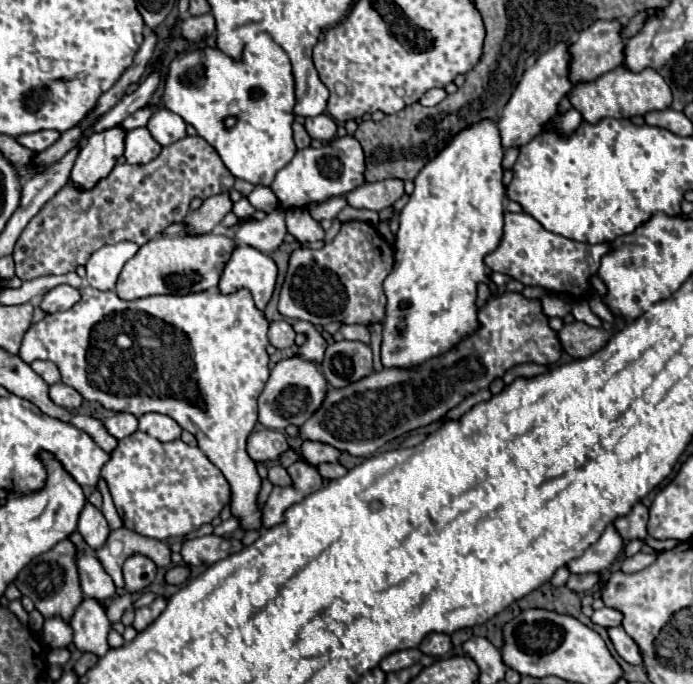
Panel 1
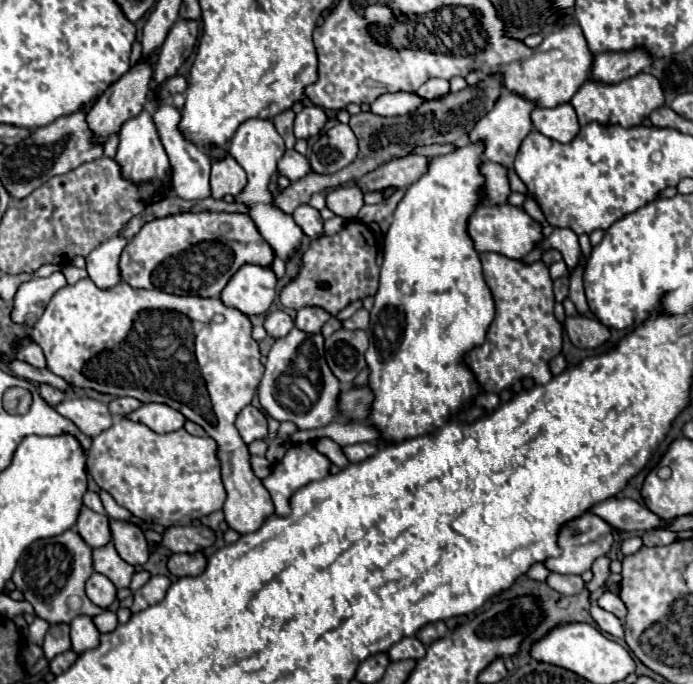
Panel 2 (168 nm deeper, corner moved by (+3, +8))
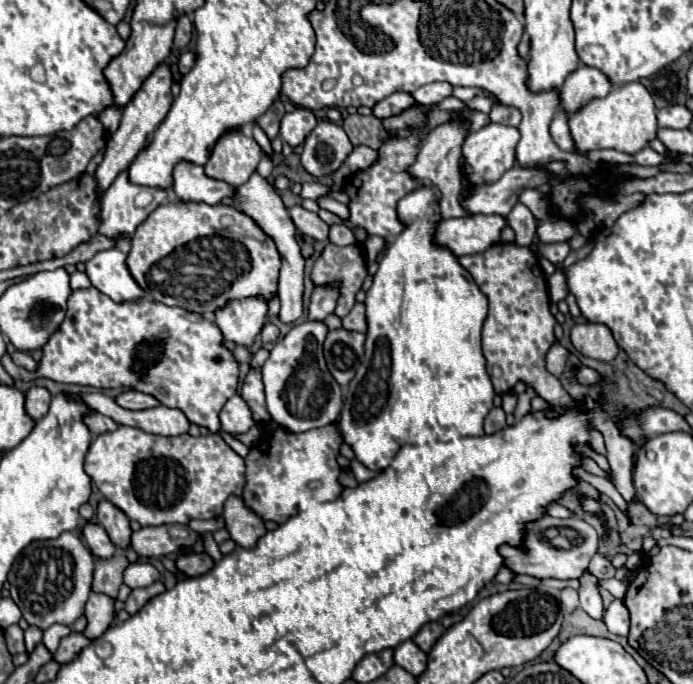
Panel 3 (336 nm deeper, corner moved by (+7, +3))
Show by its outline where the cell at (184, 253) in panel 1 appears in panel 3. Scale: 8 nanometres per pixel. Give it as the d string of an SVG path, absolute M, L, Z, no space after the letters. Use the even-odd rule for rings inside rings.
M178 201L158 205L148 219L136 227L136 233L132 235L132 249L128 253L128 269L136 283L146 291L148 299L212 317L216 309L226 307L234 299L274 299L278 295L280 253L274 239L266 235L262 227L244 211L222 203L206 205L196 201Z

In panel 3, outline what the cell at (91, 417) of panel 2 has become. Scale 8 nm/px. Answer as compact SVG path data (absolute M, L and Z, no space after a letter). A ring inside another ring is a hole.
M90 413L84 417L86 425L90 427L92 435L102 435L102 433L108 433L108 431L116 431L118 429L118 423L106 415L100 415L100 413Z

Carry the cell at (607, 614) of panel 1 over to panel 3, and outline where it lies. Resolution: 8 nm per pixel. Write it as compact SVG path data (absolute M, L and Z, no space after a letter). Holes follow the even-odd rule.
M614 599L610 603L610 607L604 613L604 623L608 627L610 633L614 635L628 635L630 629L630 613L626 609L626 605L618 599Z

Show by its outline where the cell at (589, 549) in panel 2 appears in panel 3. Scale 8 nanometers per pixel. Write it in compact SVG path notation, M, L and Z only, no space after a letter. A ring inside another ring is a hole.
M540 517L536 521L530 521L524 525L524 537L522 537L522 545L512 547L512 545L500 545L500 555L504 559L504 567L508 567L512 573L522 573L522 575L532 575L538 579L546 579L546 577L554 577L554 579L578 579L580 573L584 573L584 569L588 567L592 555L598 551L598 533L592 525L588 525L584 519L580 517L570 517L570 519L554 519L554 517ZM548 529L556 529L558 535L566 537L566 541L570 543L570 547L560 549L554 547L548 537L546 531Z

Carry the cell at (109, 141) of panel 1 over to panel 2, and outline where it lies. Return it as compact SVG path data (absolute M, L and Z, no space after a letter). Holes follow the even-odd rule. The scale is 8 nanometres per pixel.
M138 62L116 84L112 84L112 88L108 88L102 96L98 96L96 104L86 114L86 122L90 126L92 138L98 144L104 144L112 134L118 134L122 130L124 122L128 122L130 118L134 118L142 112L142 108L148 100L148 92L150 92L150 78L152 78L152 68L148 68L146 62Z

